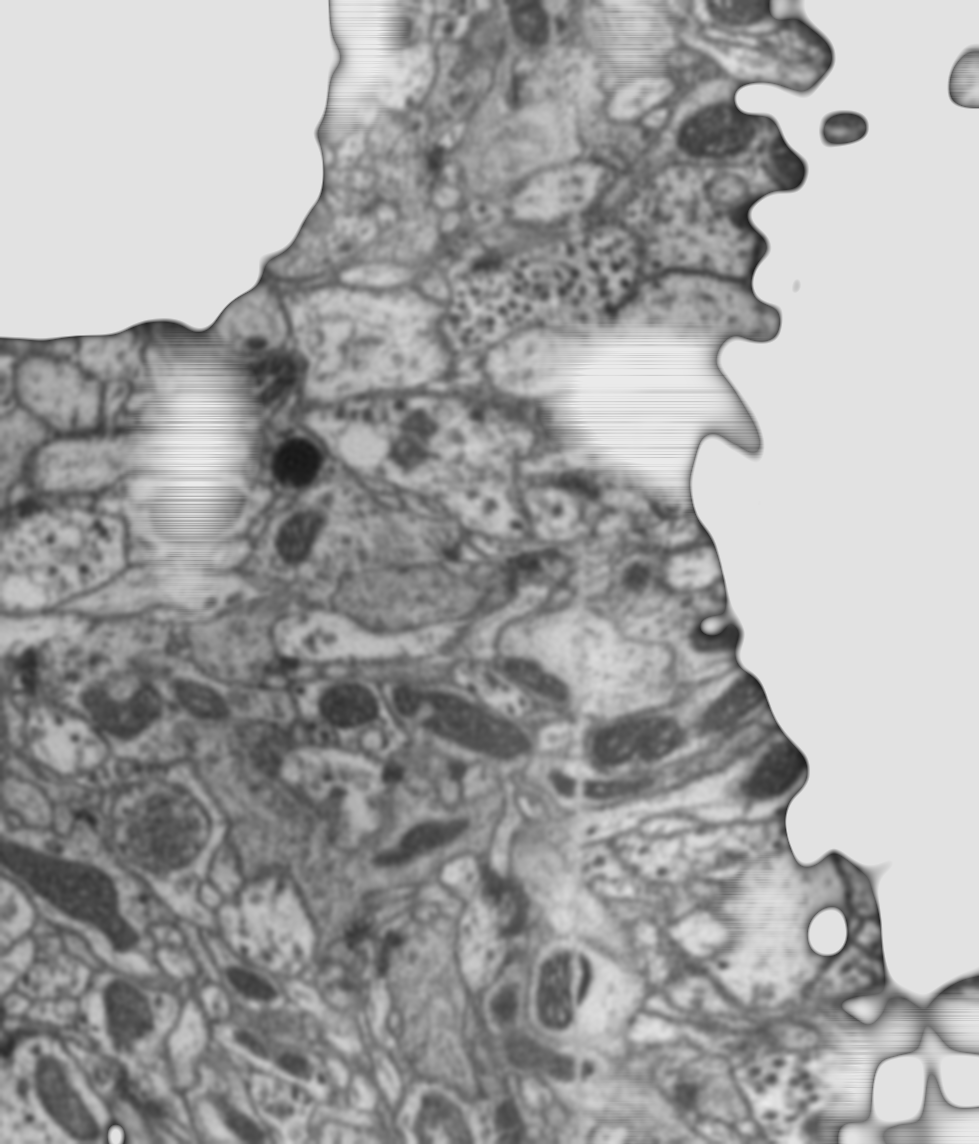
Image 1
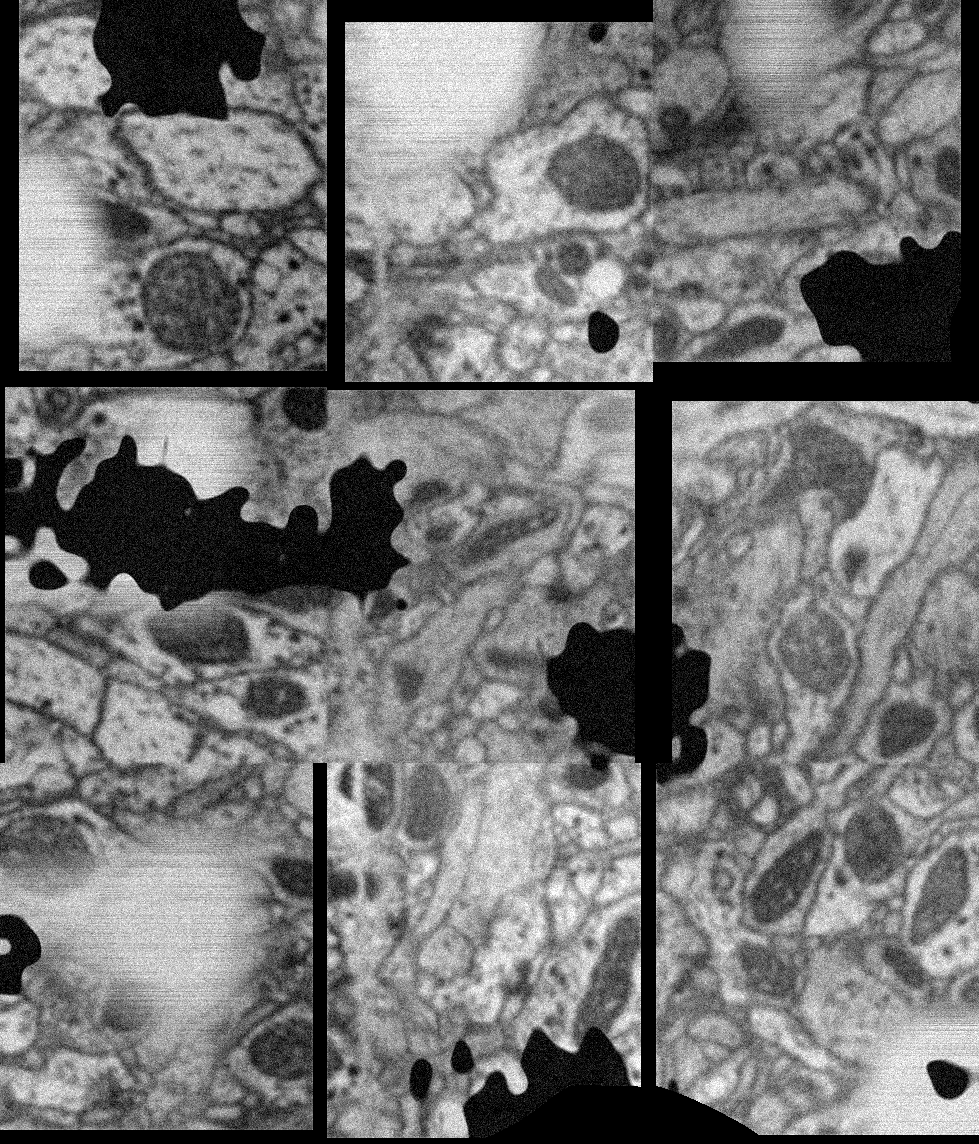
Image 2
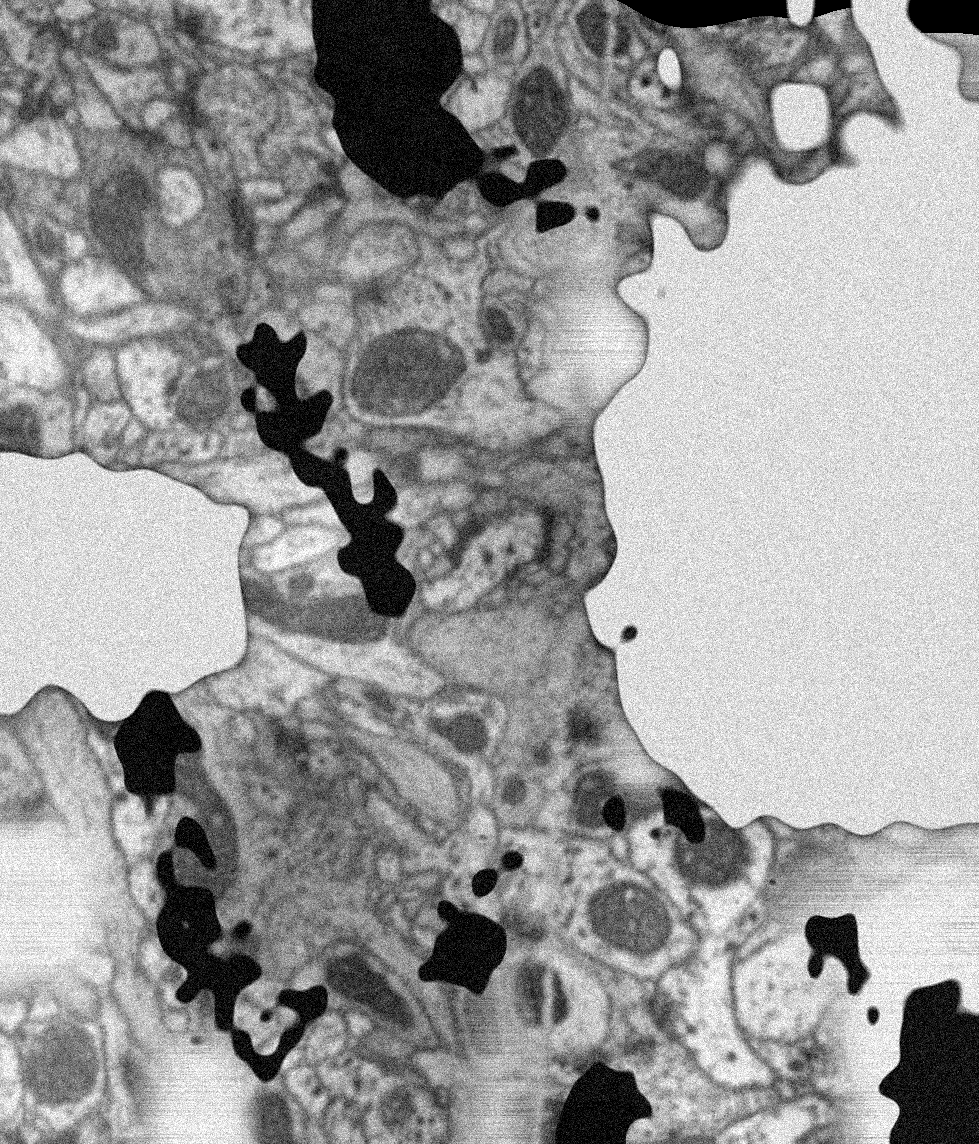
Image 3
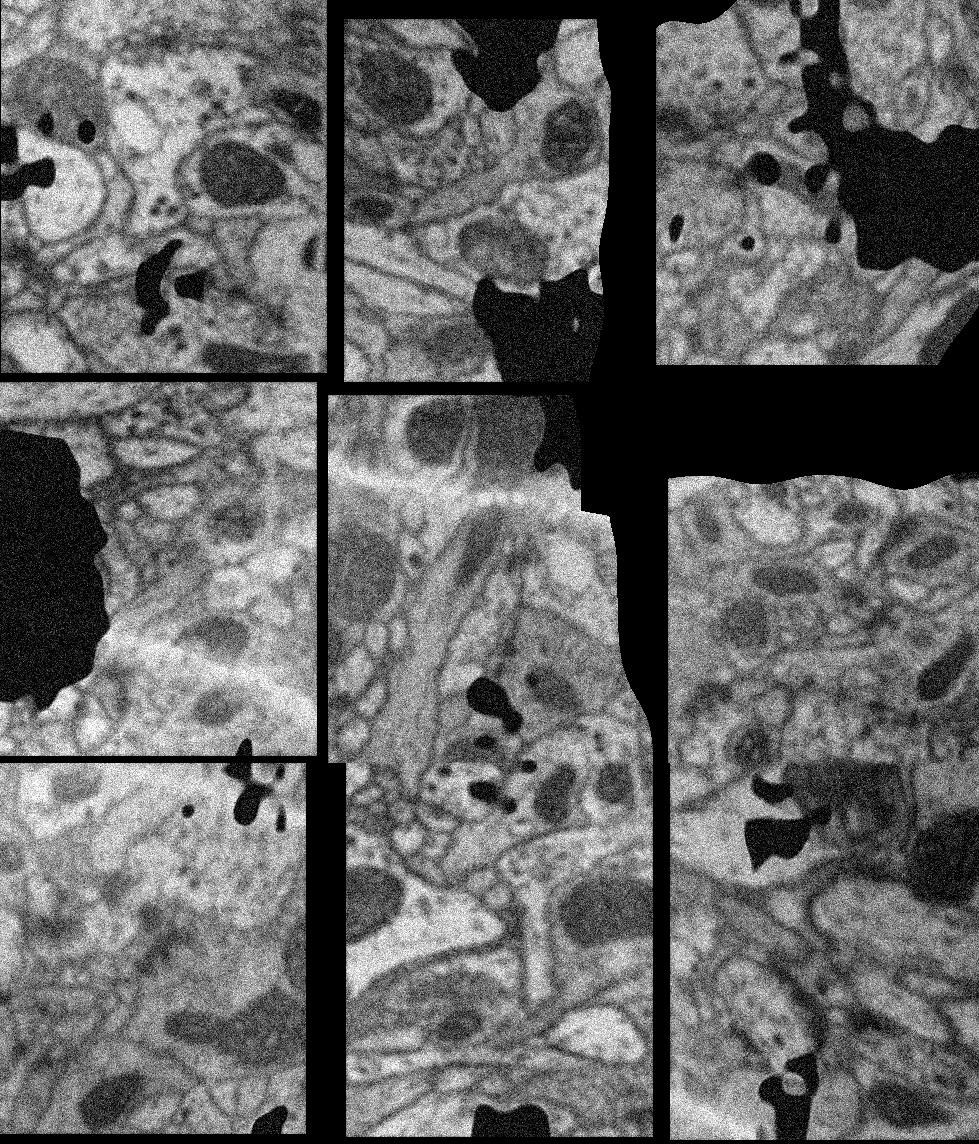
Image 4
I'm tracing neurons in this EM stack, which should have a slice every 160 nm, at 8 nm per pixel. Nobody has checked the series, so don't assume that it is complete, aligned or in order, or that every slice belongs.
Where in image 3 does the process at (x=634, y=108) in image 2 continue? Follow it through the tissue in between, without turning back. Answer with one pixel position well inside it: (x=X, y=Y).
(x=337, y=323)

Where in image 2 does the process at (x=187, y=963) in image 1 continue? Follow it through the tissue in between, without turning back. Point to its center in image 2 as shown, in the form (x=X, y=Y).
(x=825, y=766)

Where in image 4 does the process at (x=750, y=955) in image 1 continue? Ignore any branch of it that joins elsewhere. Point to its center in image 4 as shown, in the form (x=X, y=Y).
(x=61, y=192)

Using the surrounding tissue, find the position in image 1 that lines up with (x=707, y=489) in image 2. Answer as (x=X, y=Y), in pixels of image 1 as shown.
(x=264, y=669)

